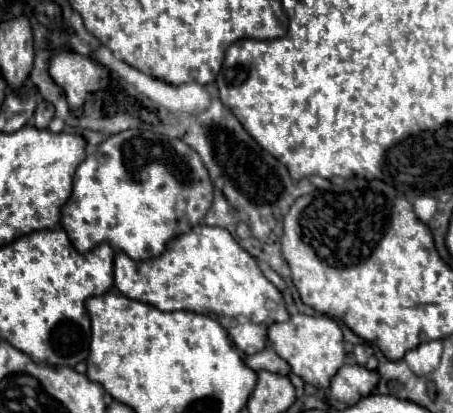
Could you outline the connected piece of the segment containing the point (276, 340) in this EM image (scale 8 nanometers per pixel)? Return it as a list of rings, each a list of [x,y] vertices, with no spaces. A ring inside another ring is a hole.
[[[292,314],[288,322],[270,326],[268,338],[270,338],[270,344],[274,346],[276,354],[282,354],[282,358],[286,358],[286,362],[290,362],[290,368],[296,376],[300,376],[304,382],[314,384],[324,390],[330,386],[334,374],[346,362],[346,342],[344,342],[342,330],[328,316]]]

